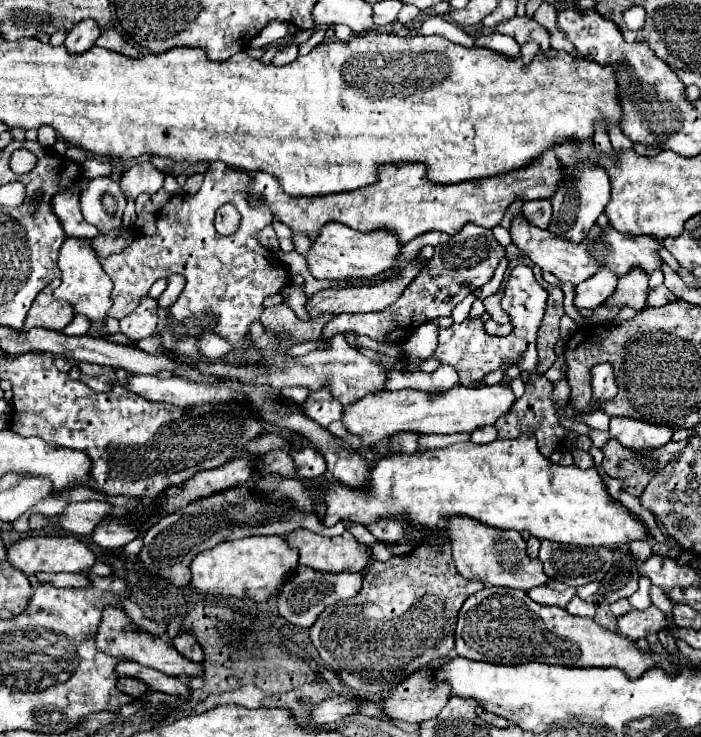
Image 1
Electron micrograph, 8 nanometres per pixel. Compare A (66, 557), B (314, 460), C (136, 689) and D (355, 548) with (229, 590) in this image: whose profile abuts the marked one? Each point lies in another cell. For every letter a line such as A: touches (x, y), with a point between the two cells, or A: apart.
A: apart
B: apart
C: apart
D: touches (292, 548)

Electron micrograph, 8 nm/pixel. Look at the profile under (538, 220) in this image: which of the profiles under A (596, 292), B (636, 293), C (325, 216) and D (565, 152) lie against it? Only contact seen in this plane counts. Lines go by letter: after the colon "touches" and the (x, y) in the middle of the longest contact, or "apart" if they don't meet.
A: apart
B: apart
C: touches (538, 199)
D: touches (551, 214)

